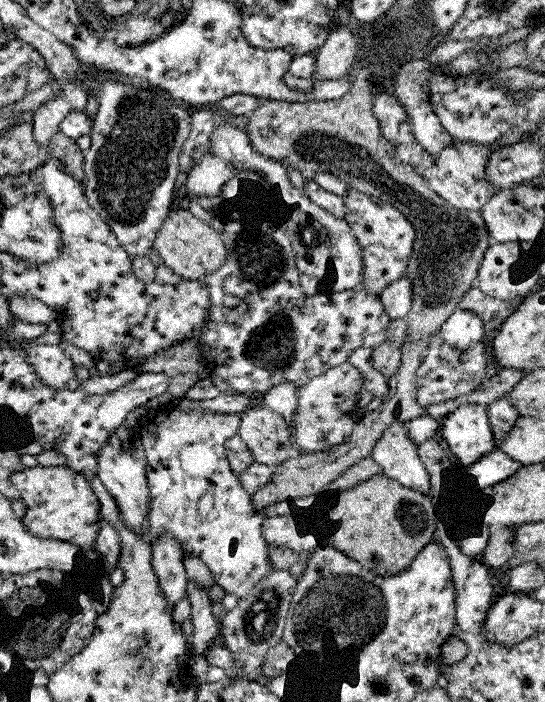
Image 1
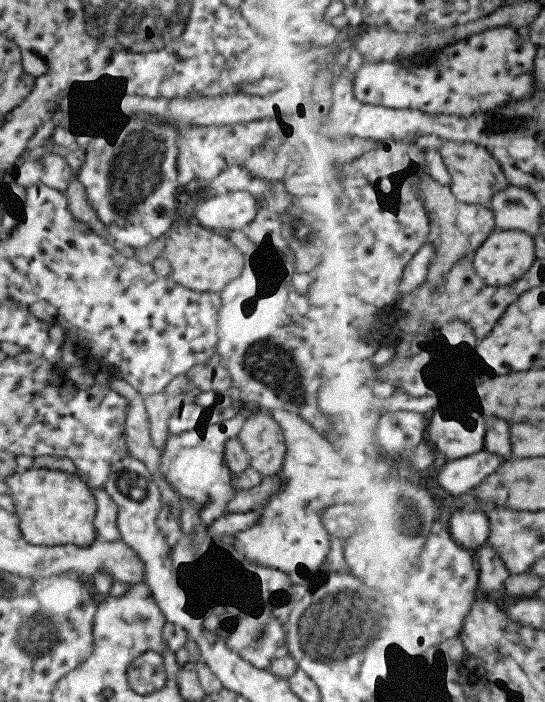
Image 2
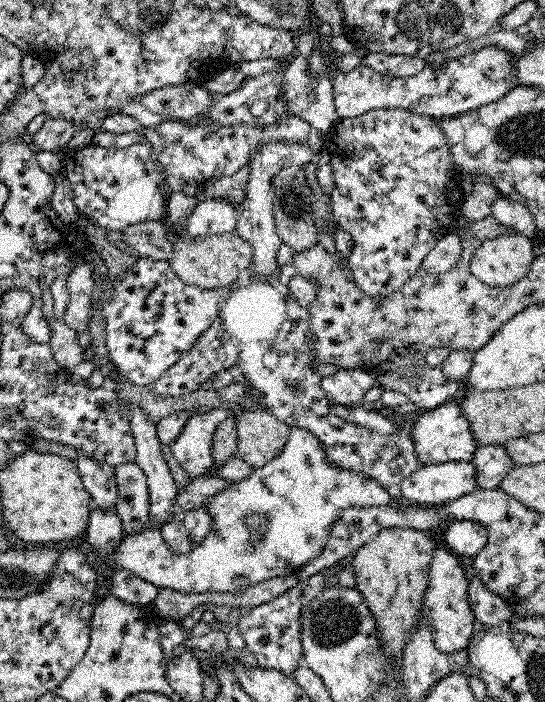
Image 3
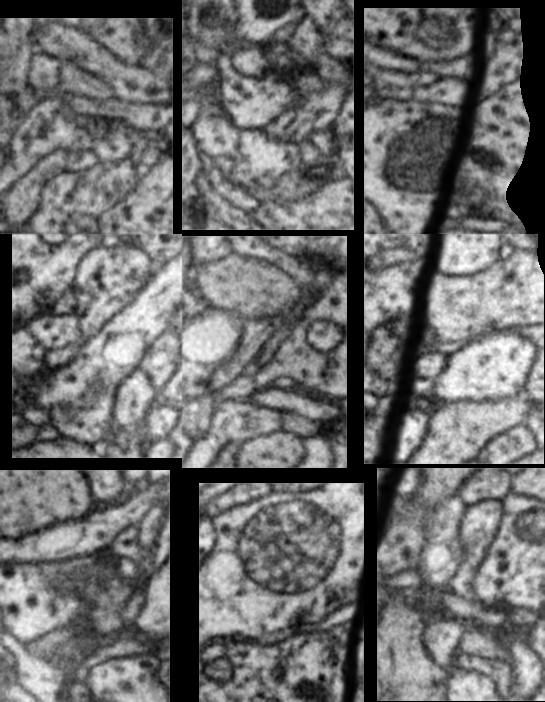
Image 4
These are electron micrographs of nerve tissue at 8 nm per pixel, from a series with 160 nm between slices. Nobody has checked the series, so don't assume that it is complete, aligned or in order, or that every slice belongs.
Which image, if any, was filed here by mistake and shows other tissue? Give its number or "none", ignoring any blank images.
none

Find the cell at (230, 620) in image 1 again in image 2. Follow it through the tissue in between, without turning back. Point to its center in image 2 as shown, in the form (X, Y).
(259, 636)

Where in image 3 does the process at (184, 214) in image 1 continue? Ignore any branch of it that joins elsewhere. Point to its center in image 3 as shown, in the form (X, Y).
(216, 261)

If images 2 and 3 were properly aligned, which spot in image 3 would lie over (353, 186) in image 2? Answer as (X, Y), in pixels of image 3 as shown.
(356, 193)

